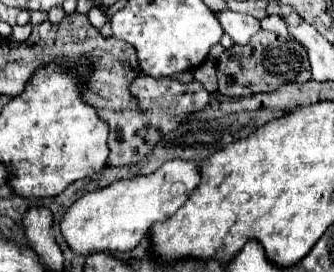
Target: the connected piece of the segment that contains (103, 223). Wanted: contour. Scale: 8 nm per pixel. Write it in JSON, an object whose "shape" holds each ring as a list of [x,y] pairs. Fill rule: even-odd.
{"shape":[[[165,162],[153,174],[119,180],[107,188],[87,192],[61,218],[61,234],[73,254],[89,256],[97,252],[127,252],[133,250],[155,222],[165,222],[173,212],[185,204],[189,194],[197,188],[201,176],[197,162]]]}

